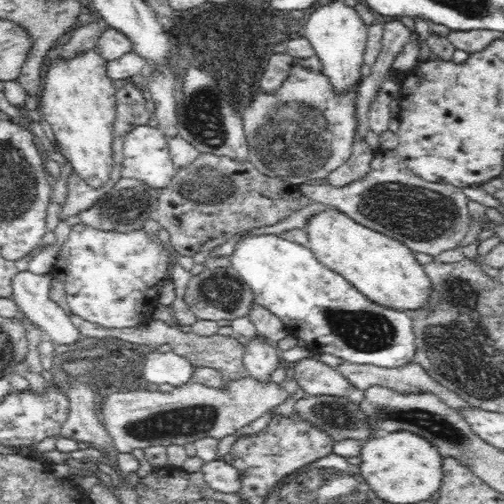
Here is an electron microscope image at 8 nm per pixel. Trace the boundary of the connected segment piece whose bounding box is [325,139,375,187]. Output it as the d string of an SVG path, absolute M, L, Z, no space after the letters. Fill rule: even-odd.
M364 139L355 141L350 159L343 166L338 167L336 172L332 172L326 178L325 184L342 187L361 180L370 171L374 156L375 150L370 149Z

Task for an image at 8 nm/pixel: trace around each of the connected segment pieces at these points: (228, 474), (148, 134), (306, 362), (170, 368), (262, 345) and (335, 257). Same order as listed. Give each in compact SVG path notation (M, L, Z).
M216 459L204 463L200 470L210 488L224 494L237 493L240 490L241 482L238 469L224 460Z
M140 125L124 135L122 153L122 178L134 178L148 184L151 188L162 189L169 187L173 182L177 167L170 157L170 150L167 141L160 133L160 130L150 125Z
M313 357L303 358L294 363L291 376L299 388L309 396L332 395L344 397L351 381L340 372Z
M172 351L151 352L148 356L130 355L137 363L142 360L143 368L140 372L148 382L158 385L168 383L175 387L191 382L195 366L187 358Z
M259 333L244 347L243 363L249 376L270 382L270 374L278 368L280 350Z
M332 208L312 216L304 231L308 234L306 246L314 253L314 256L322 264L346 278L366 299L386 308L397 309L398 312L418 310L429 303L433 282L429 280L425 269L414 257L413 250L399 240L356 223L346 214Z

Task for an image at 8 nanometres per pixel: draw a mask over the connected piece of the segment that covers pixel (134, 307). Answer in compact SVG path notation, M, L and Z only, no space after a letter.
M80 223L76 226L72 226L70 230L70 235L63 244L62 248L57 254L56 262L53 264L50 275L52 278L58 279L58 281L64 283L64 290L66 291L66 301L70 306L70 311L74 314L80 316L88 322L95 322L104 326L106 328L130 328L130 327L140 327L146 322L152 320L151 314L156 308L159 300L159 292L166 283L171 282L170 275L168 275L168 250L160 243L160 239L157 236L152 236L146 233L144 230L139 229L136 231L129 231L128 233L115 232L115 231L105 231L104 229L96 229L92 226Z

